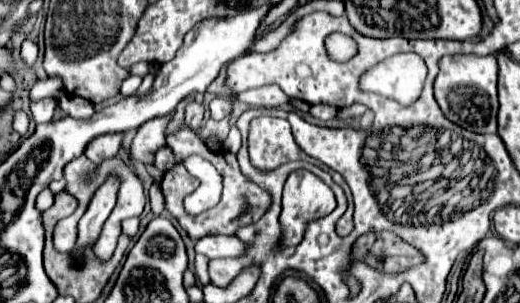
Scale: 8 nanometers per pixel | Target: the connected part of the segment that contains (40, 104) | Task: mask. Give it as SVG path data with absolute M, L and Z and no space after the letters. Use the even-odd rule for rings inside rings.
M54 98L42 99L42 101L34 102L30 100L30 110L36 124L46 123L51 121L55 109L57 107L57 100ZM50 103L50 108L47 108Z

